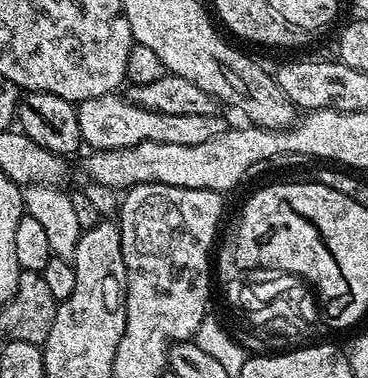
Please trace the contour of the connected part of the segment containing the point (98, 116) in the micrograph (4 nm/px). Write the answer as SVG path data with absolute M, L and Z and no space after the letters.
M117 94L90 98L77 106L81 140L91 150L134 147L140 143L162 143L174 145L200 145L220 136L230 129L230 123L221 114L199 114L197 116L175 116L154 113L153 110L134 106L127 98Z

